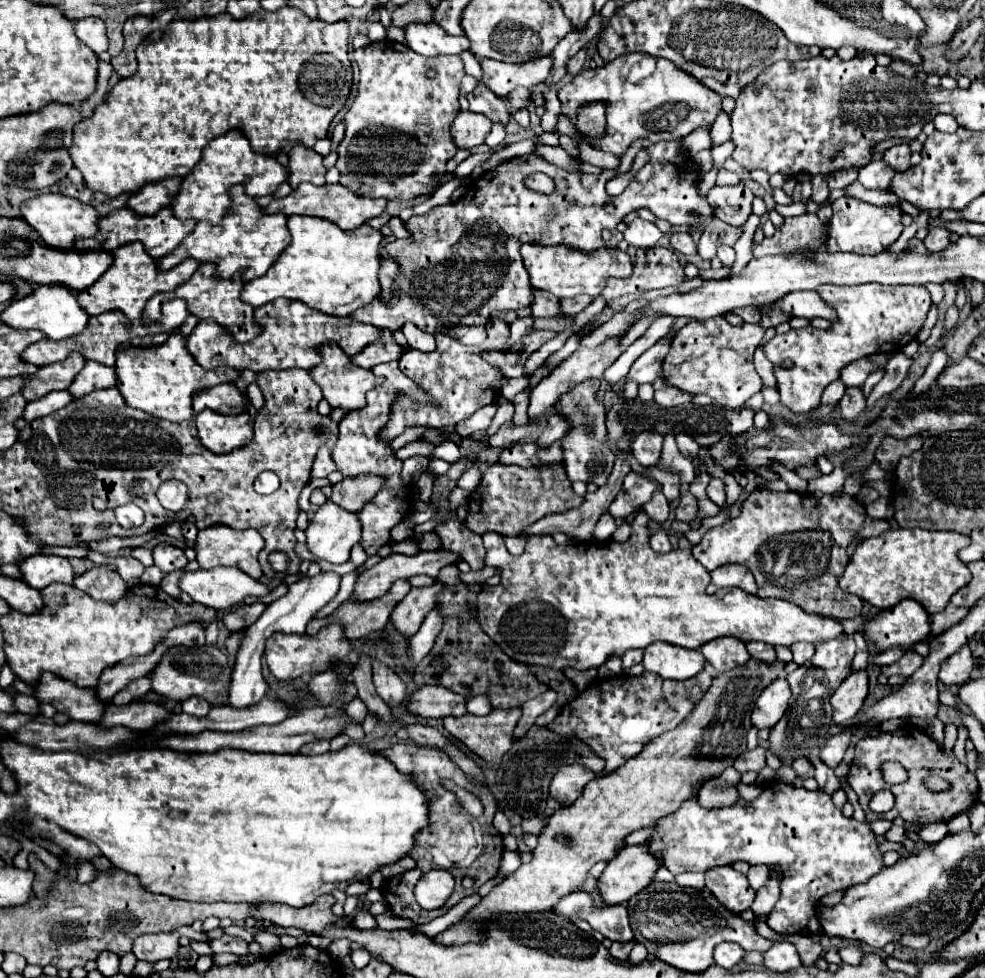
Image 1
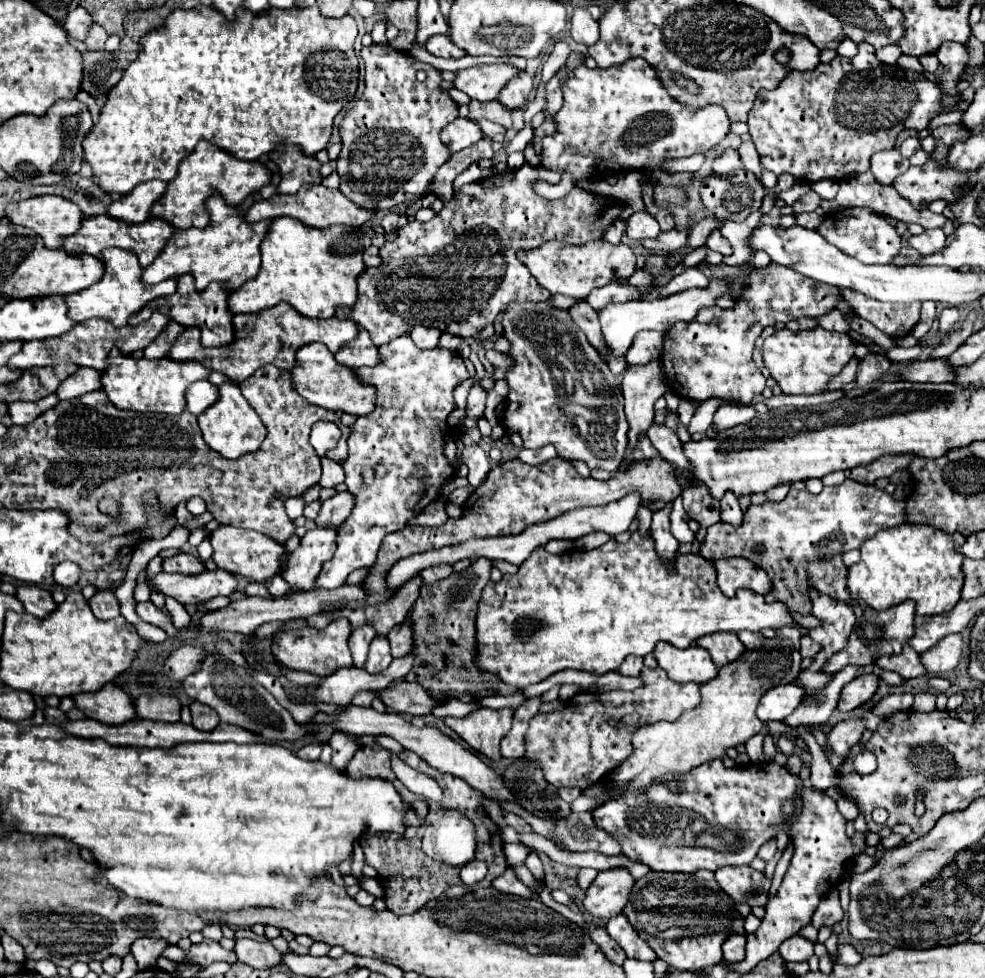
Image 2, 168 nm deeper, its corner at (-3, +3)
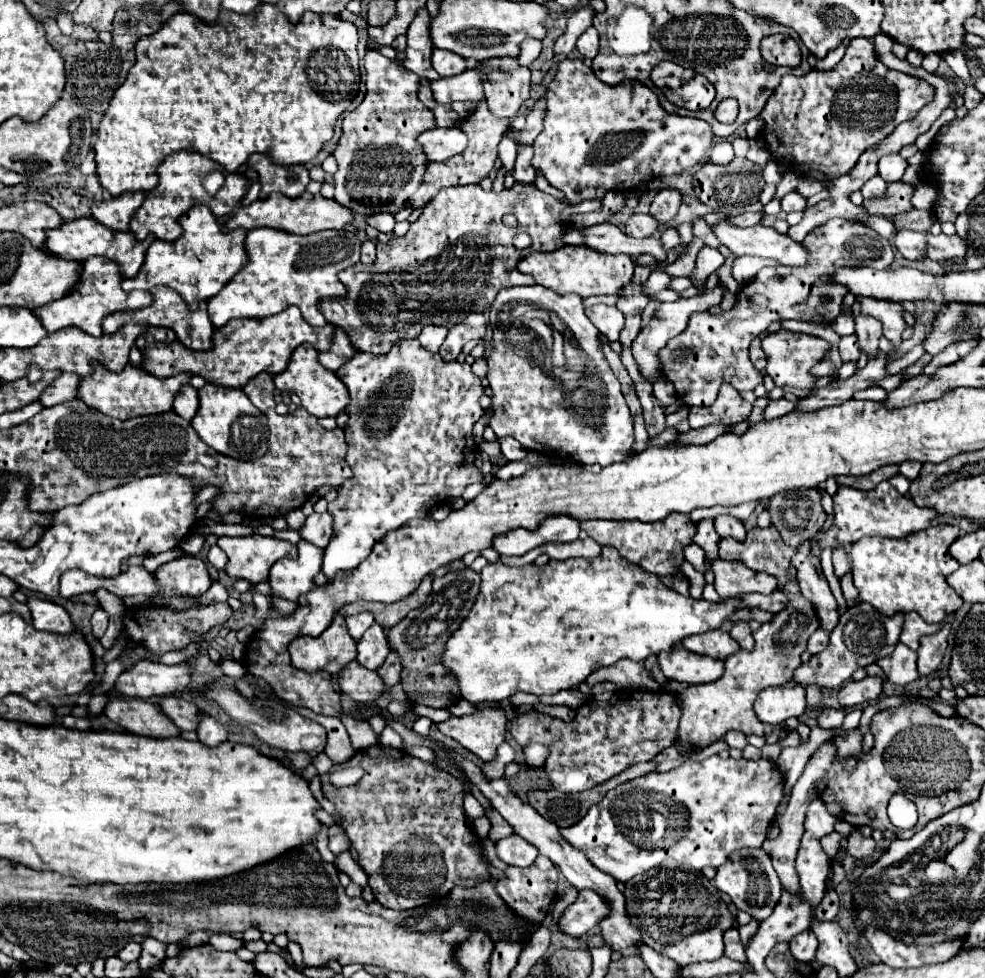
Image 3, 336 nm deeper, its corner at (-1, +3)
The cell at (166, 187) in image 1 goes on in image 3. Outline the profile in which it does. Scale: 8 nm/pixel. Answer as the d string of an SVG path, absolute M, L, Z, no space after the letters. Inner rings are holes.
M143 191L123 193L119 197L109 199L109 201L95 203L93 209L91 209L91 217L97 219L99 223L107 225L109 229L127 231L133 213L141 207L141 201L145 201L145 193Z

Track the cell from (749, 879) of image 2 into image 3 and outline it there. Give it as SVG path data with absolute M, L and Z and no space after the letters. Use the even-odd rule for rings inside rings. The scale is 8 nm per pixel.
M741 849L741 853L733 853L731 861L721 865L715 875L715 887L721 889L731 897L731 901L737 905L737 909L747 911L757 921L763 921L773 913L773 907L777 905L781 897L781 881L771 867L769 855L761 853L761 849Z

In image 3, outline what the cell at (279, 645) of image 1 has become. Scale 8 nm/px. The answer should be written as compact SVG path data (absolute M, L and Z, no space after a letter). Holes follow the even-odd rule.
M335 615L333 623L319 637L295 637L289 643L289 655L295 669L313 673L327 671L337 675L357 655L355 641L347 633L345 617Z

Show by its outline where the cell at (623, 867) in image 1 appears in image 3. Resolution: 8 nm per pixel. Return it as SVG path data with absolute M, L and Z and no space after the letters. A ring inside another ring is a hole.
M581 889L573 905L567 907L559 921L559 929L571 937L583 937L609 915L609 901L589 889Z

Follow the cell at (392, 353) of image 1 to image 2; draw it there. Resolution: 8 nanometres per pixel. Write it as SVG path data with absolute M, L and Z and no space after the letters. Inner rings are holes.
M359 329L359 335L355 337L355 341L351 341L351 345L343 345L343 349L335 353L335 361L351 369L357 369L363 365L373 367L379 363L379 351L373 345L369 333L365 329Z

